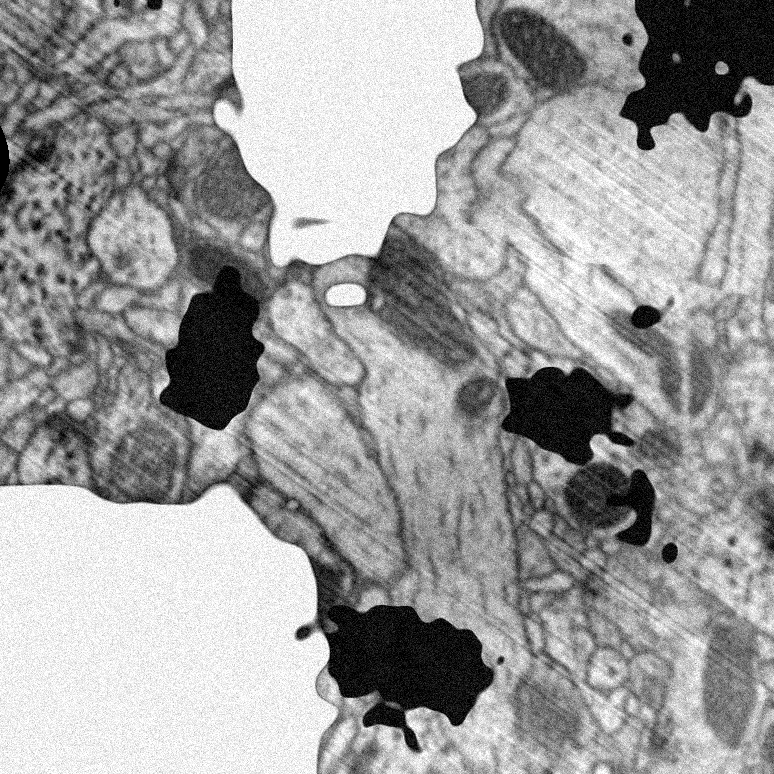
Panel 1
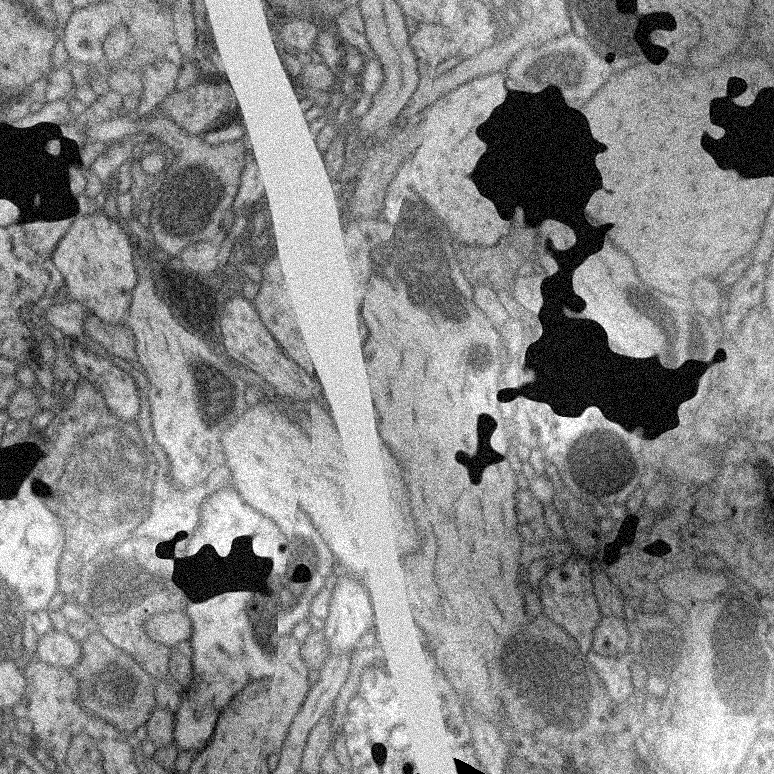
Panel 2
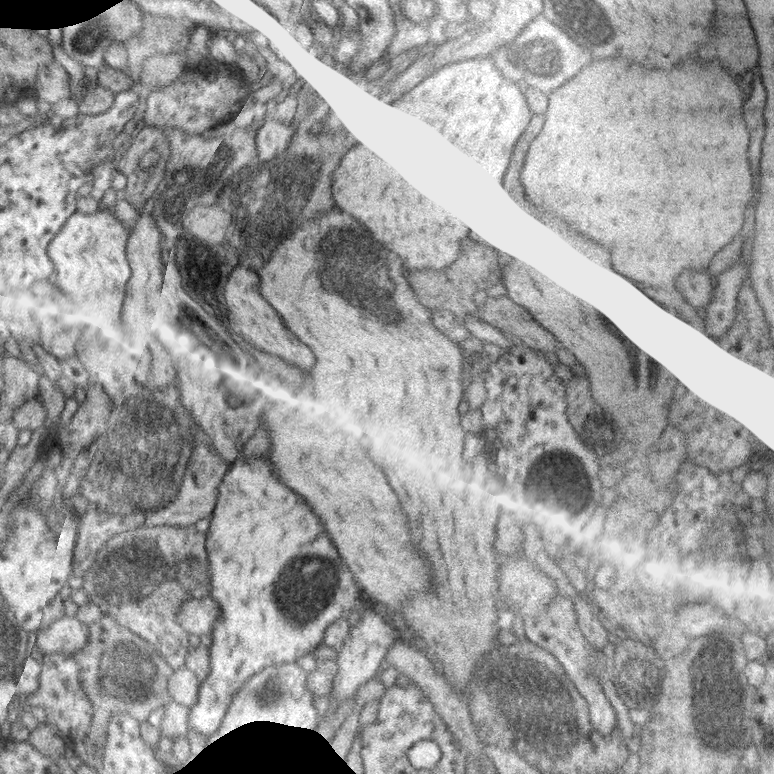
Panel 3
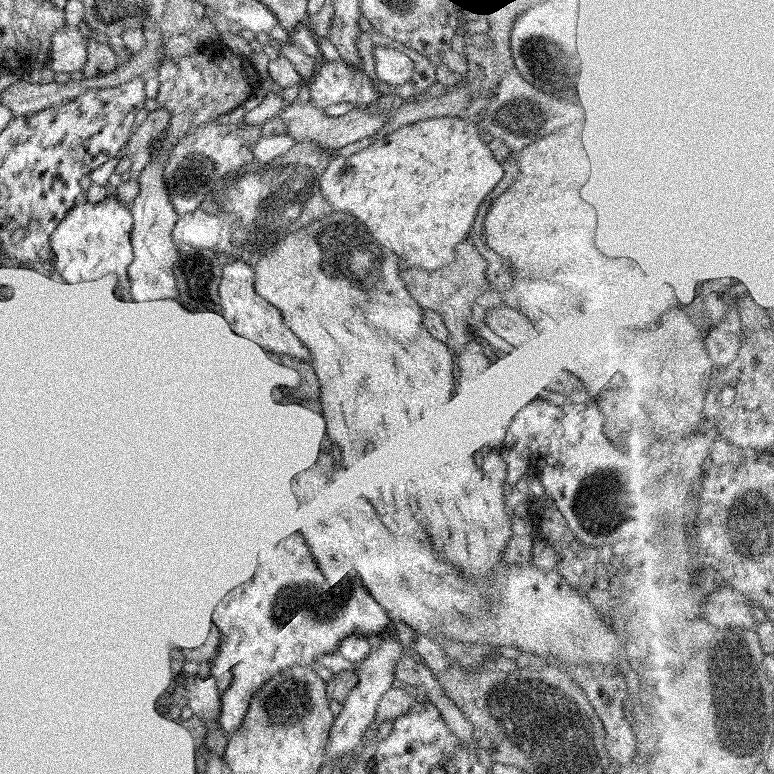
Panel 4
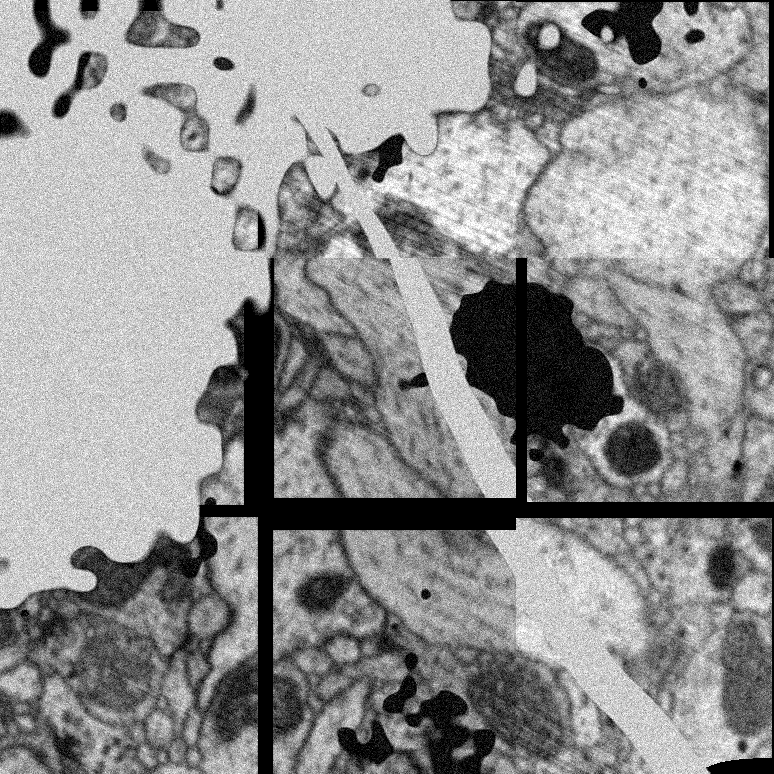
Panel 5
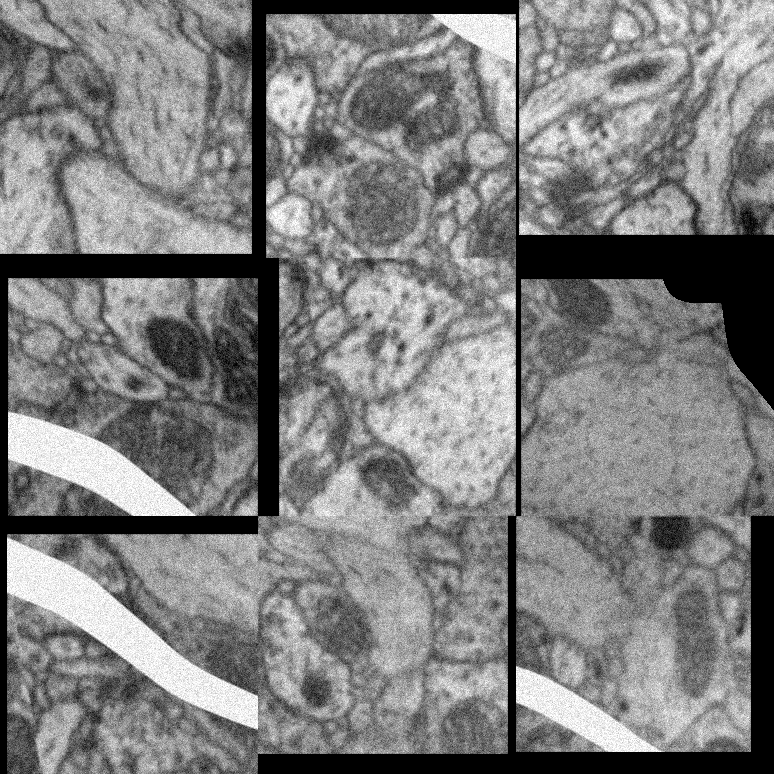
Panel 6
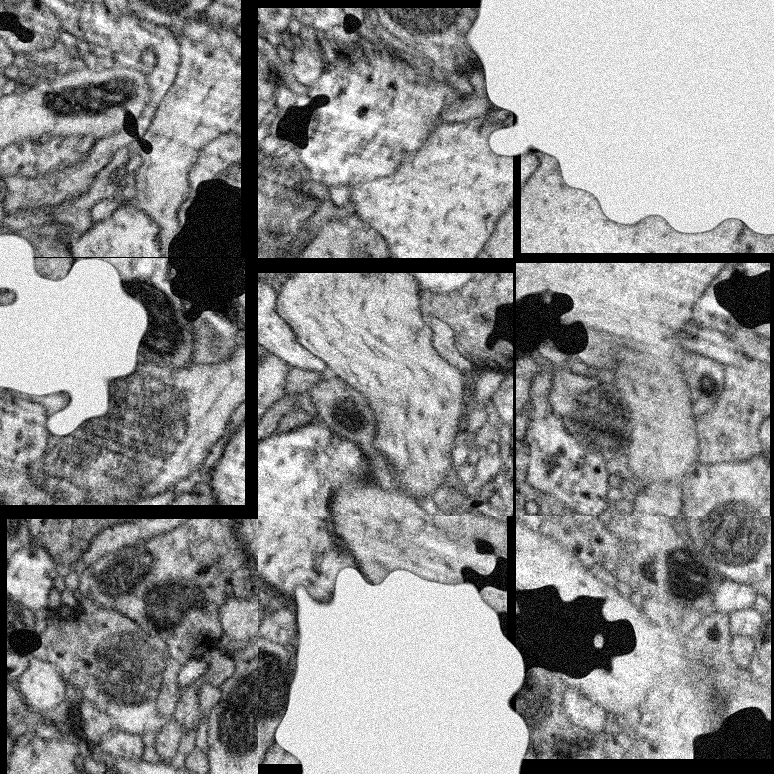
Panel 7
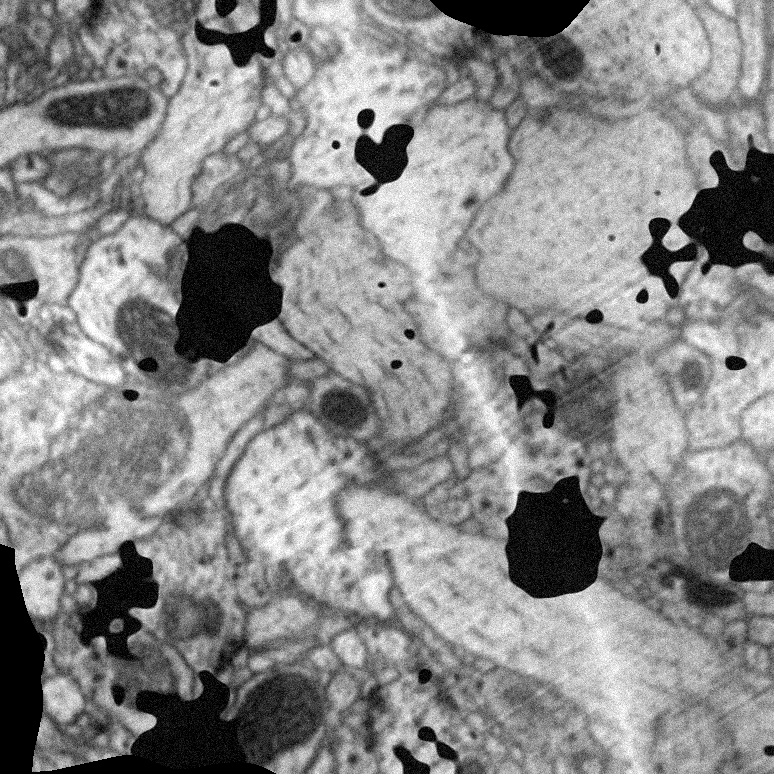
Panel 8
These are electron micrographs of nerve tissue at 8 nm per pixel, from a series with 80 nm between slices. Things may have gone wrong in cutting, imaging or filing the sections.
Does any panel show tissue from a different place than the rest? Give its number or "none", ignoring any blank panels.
none

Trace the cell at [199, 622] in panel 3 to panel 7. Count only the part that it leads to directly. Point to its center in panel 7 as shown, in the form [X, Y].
[241, 620]

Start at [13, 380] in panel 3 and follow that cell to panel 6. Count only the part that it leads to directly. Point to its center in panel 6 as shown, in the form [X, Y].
[44, 344]

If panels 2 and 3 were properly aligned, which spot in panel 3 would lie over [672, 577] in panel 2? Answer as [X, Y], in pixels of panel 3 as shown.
[653, 609]

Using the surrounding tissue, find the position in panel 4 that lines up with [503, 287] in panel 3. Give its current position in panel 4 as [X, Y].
[497, 294]

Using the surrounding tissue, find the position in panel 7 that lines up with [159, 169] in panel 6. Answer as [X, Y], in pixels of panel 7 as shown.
[414, 486]

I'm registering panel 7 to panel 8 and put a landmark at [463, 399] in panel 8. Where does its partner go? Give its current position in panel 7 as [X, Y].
[469, 408]

